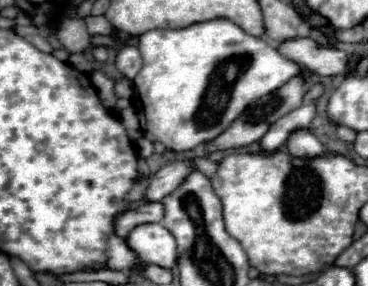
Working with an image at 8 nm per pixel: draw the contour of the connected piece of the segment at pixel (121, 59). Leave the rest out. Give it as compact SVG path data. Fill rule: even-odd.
M124 45L120 51L118 51L118 57L116 57L116 69L126 77L126 79L134 79L136 73L140 71L140 65L142 65L142 57L140 57L140 51L132 45Z

